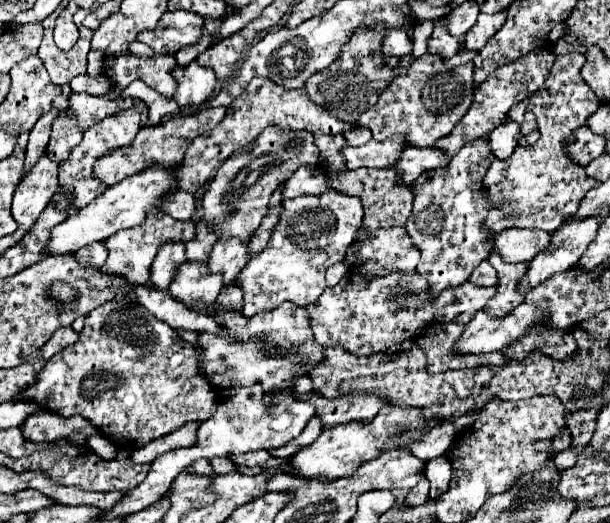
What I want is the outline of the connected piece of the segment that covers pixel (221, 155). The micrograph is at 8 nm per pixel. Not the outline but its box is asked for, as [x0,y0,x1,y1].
[178,78,354,192]

